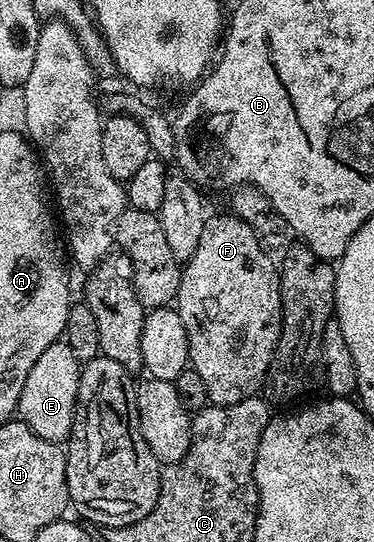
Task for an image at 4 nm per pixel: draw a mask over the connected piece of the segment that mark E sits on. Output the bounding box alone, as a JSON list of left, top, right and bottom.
[18,339,82,443]

